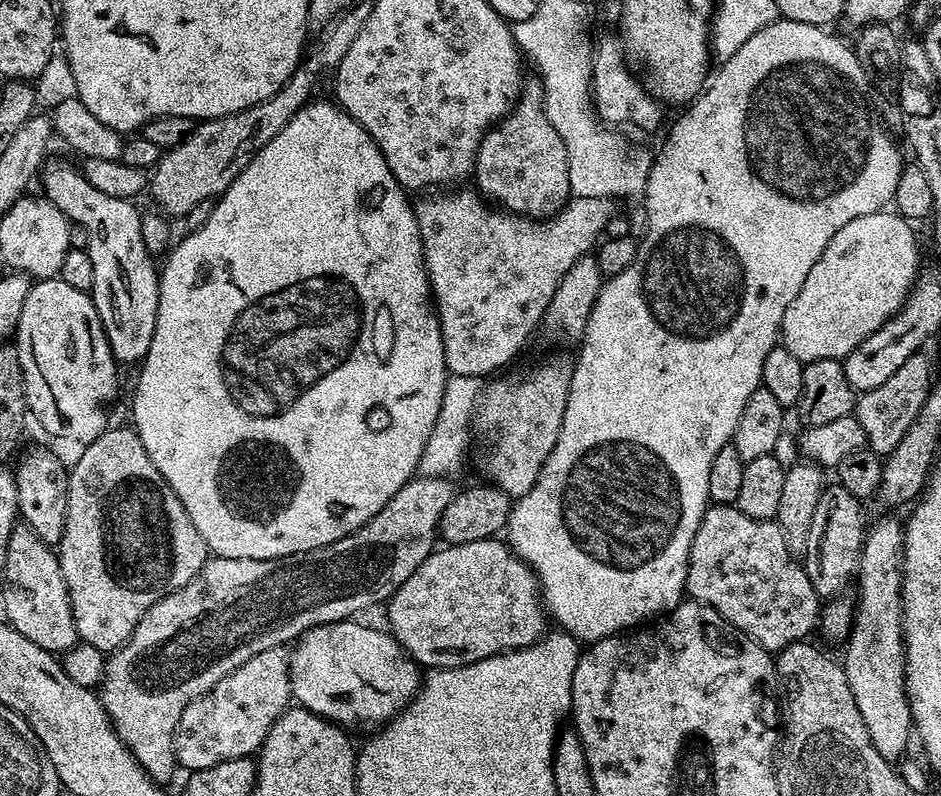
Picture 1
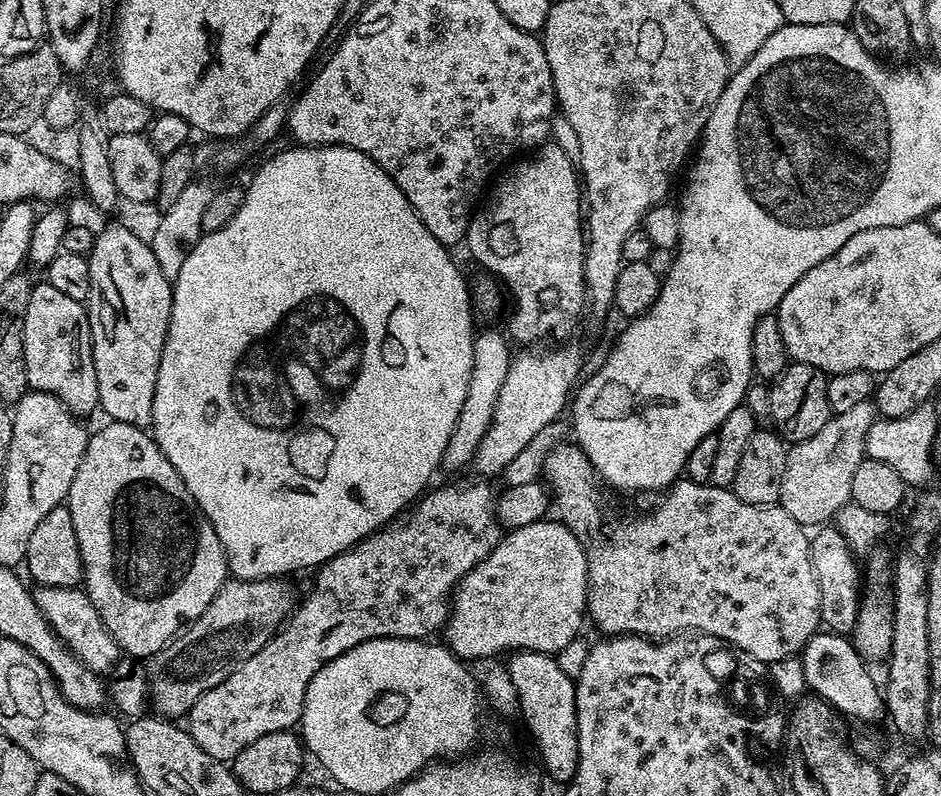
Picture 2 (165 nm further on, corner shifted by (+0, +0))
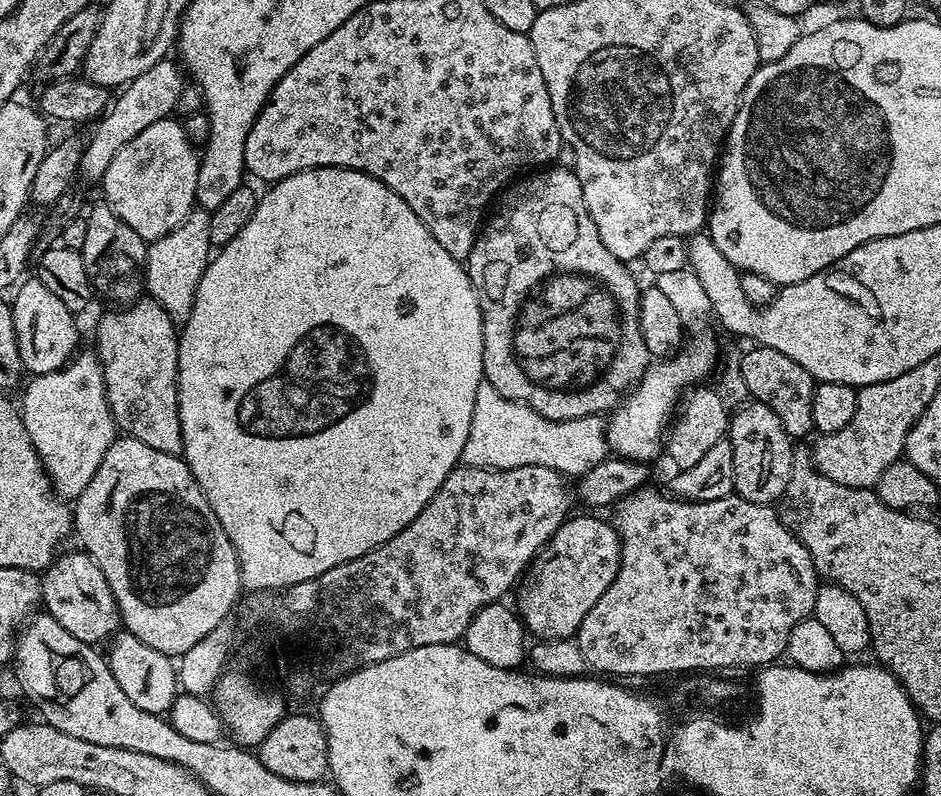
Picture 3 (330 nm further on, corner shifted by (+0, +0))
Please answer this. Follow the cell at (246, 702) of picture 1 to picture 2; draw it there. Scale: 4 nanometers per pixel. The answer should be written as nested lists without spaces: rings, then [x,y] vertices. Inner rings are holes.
[[[471,479],[464,480],[461,484],[448,484],[445,488],[433,487],[431,490],[425,491],[419,501],[413,503],[410,510],[405,511],[395,522],[381,528],[378,532],[372,533],[371,536],[367,536],[366,539],[355,544],[353,548],[338,554],[333,560],[327,560],[325,564],[321,564],[319,568],[315,569],[316,585],[305,594],[304,601],[301,604],[299,601],[293,607],[291,616],[288,617],[280,631],[268,639],[266,644],[262,646],[262,650],[258,650],[258,654],[246,658],[246,662],[239,664],[227,678],[222,682],[218,682],[218,686],[206,690],[206,694],[198,697],[194,702],[194,706],[188,711],[186,717],[187,730],[194,738],[194,742],[198,742],[198,746],[202,746],[202,750],[206,750],[206,754],[210,754],[210,758],[231,762],[238,754],[242,754],[242,750],[246,750],[246,746],[250,746],[250,742],[254,742],[257,738],[262,738],[266,734],[287,732],[295,729],[300,723],[300,715],[304,709],[304,699],[306,698],[306,686],[310,686],[310,678],[314,678],[314,674],[318,674],[318,670],[326,662],[334,662],[334,658],[346,654],[346,650],[352,650],[354,646],[358,646],[362,642],[370,642],[374,638],[423,640],[435,637],[432,635],[435,632],[437,635],[443,629],[448,622],[450,597],[456,591],[456,583],[479,560],[486,558],[486,554],[490,554],[490,550],[494,550],[494,546],[500,541],[502,535],[502,525],[496,518],[497,493],[492,493],[492,488],[488,485],[491,483],[487,479]]]

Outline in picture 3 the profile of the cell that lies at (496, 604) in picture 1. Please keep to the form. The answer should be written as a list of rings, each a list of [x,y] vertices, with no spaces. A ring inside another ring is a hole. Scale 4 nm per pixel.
[[[569,515],[562,526],[544,543],[544,547],[536,553],[532,563],[528,565],[515,589],[515,611],[518,613],[525,629],[532,632],[537,641],[567,640],[575,637],[582,626],[582,618],[590,614],[590,609],[608,587],[614,582],[620,565],[620,536],[615,527],[596,516]]]

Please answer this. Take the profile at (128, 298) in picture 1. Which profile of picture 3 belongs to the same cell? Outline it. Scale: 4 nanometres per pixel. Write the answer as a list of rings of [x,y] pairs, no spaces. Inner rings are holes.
[[[141,298],[123,310],[108,311],[112,312],[106,313],[96,328],[94,351],[104,367],[104,385],[117,429],[125,436],[133,436],[138,442],[146,442],[146,446],[154,446],[154,450],[162,450],[162,454],[180,456],[184,451],[184,443],[176,397],[176,379],[180,373],[177,325],[172,323],[166,310],[162,310],[162,306],[158,306],[158,302],[151,298]]]

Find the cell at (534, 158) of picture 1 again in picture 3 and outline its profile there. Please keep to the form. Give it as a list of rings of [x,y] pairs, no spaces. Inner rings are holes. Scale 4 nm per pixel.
[[[548,166],[517,179],[499,197],[495,205],[496,213],[494,213],[494,208],[491,215],[487,217],[486,223],[481,227],[480,235],[476,237],[472,247],[472,253],[467,258],[466,267],[468,277],[472,279],[472,285],[480,293],[480,313],[484,323],[482,338],[484,339],[484,379],[486,383],[494,386],[498,394],[519,404],[530,406],[538,415],[548,420],[581,420],[584,416],[611,413],[616,405],[628,395],[630,389],[639,384],[640,379],[650,367],[650,357],[646,350],[646,342],[642,338],[642,326],[640,325],[641,285],[636,285],[636,280],[632,277],[631,270],[628,269],[631,267],[625,261],[614,258],[614,254],[606,250],[602,238],[598,238],[598,230],[590,218],[590,210],[586,210],[586,202],[582,198],[582,186],[575,171],[571,167],[556,167]]]

